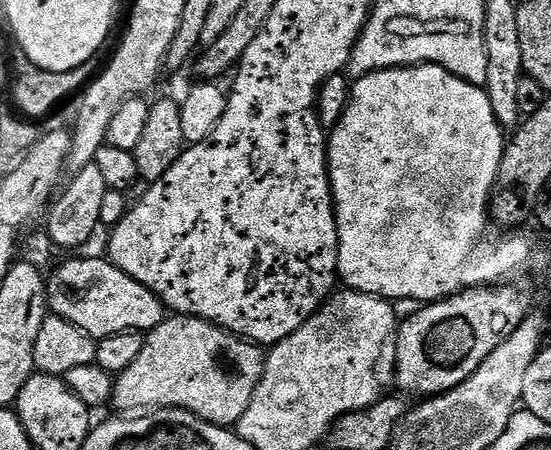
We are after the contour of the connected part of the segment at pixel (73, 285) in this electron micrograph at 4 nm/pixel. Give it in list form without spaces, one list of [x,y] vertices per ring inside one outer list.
[[[67,259],[49,275],[47,305],[50,314],[69,321],[69,325],[77,325],[77,329],[87,332],[96,341],[127,331],[146,333],[161,325],[165,308],[159,296],[103,259]]]

